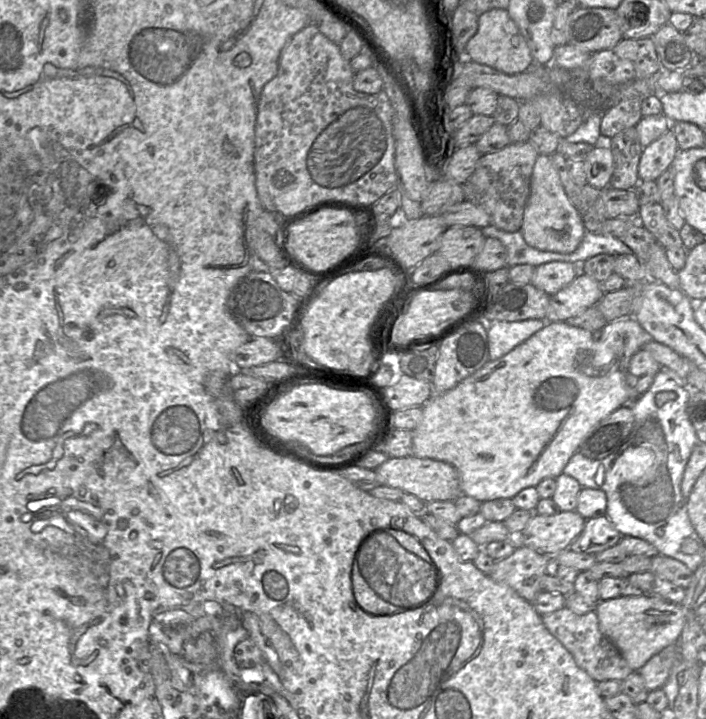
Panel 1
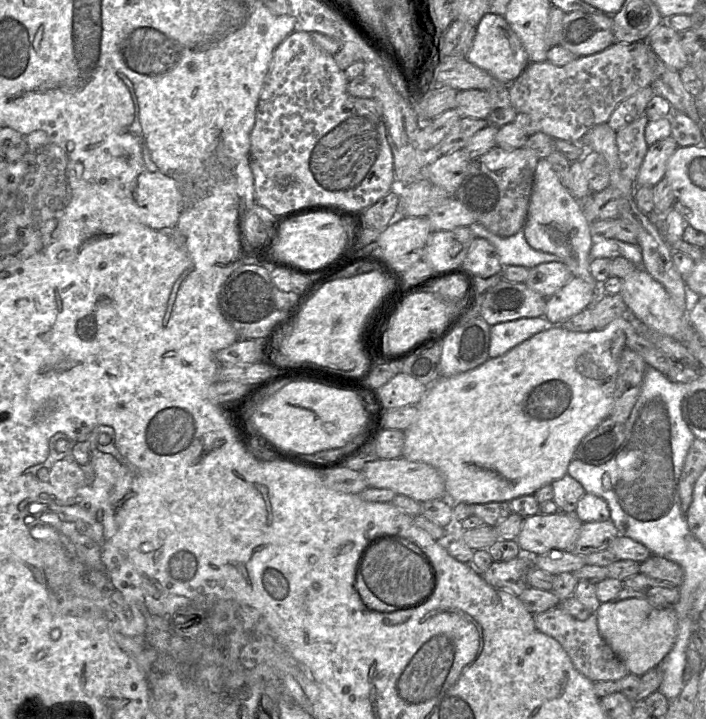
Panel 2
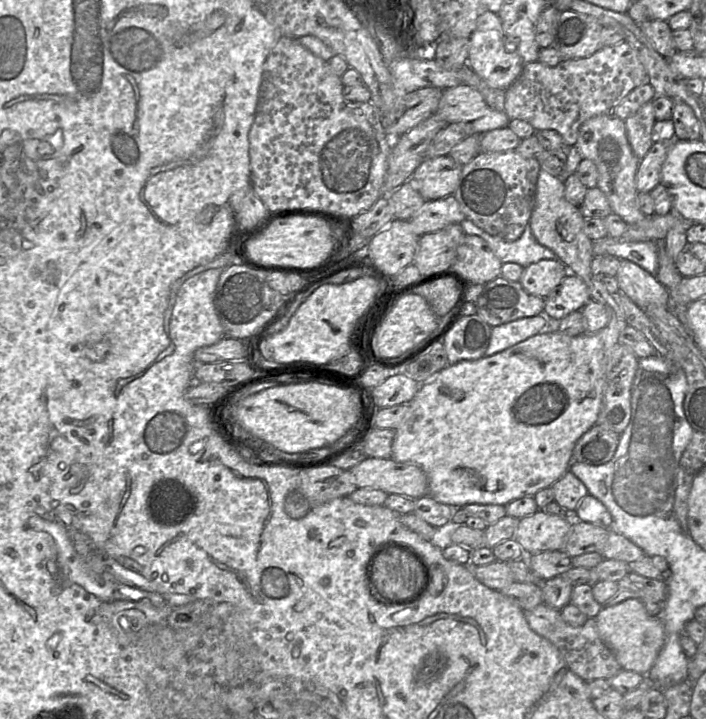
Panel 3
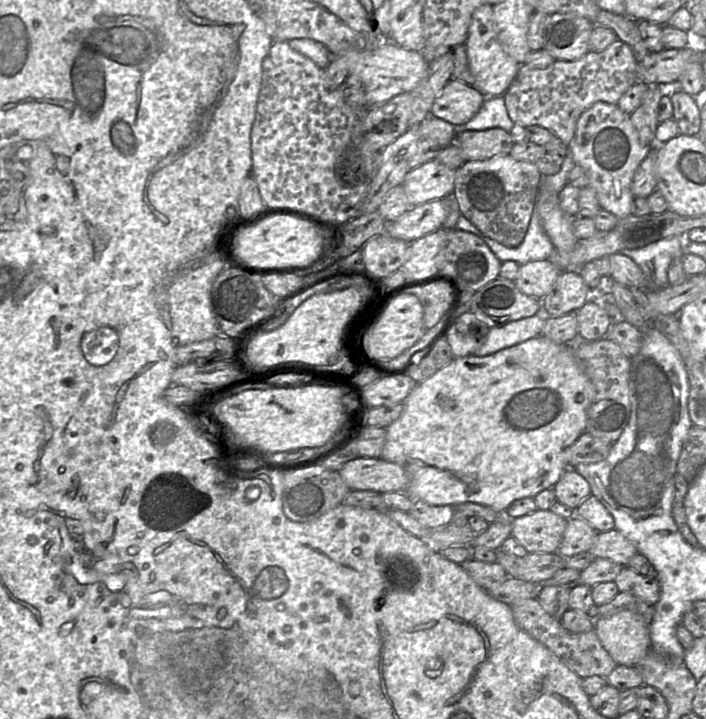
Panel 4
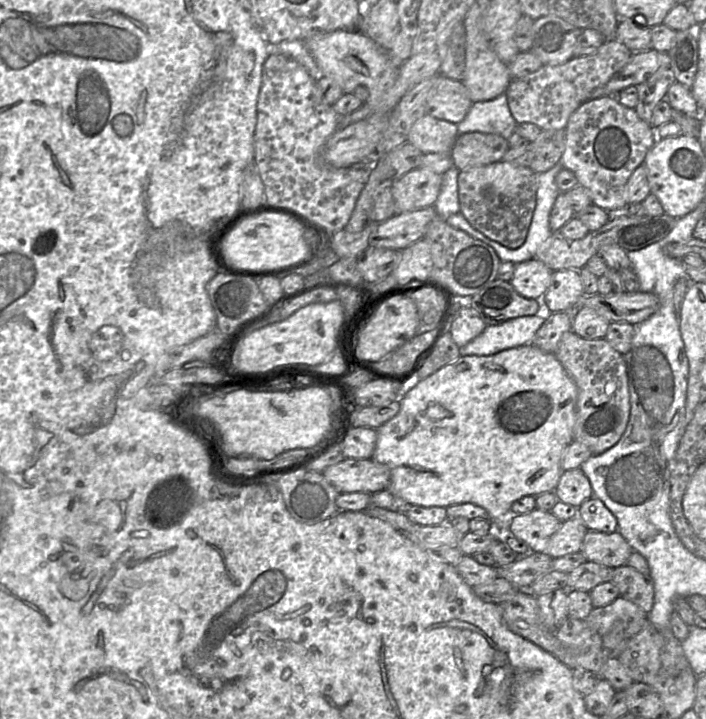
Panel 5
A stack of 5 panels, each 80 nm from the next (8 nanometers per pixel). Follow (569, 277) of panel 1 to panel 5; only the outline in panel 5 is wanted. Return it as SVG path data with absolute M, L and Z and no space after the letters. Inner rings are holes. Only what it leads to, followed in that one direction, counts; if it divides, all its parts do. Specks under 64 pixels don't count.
M530 259L515 264L510 283L521 296L540 299L551 284L553 272L542 261Z

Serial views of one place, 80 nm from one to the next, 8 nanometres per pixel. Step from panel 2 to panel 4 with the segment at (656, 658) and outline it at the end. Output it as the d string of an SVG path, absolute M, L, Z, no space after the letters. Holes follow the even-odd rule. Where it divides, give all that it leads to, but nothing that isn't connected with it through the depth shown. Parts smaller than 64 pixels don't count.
M631 610L595 619L594 629L617 665L635 667L652 648L649 626Z

